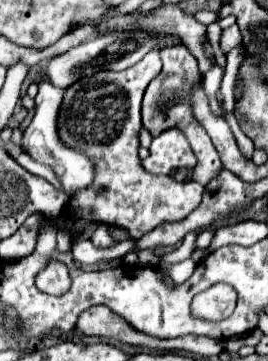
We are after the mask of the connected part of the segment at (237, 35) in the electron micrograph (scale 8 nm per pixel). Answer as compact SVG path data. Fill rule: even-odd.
M237 24L231 26L231 28L227 28L227 30L223 30L223 36L221 36L221 48L223 48L223 52L229 52L231 48L235 48L239 44L241 44L241 32L239 32Z

